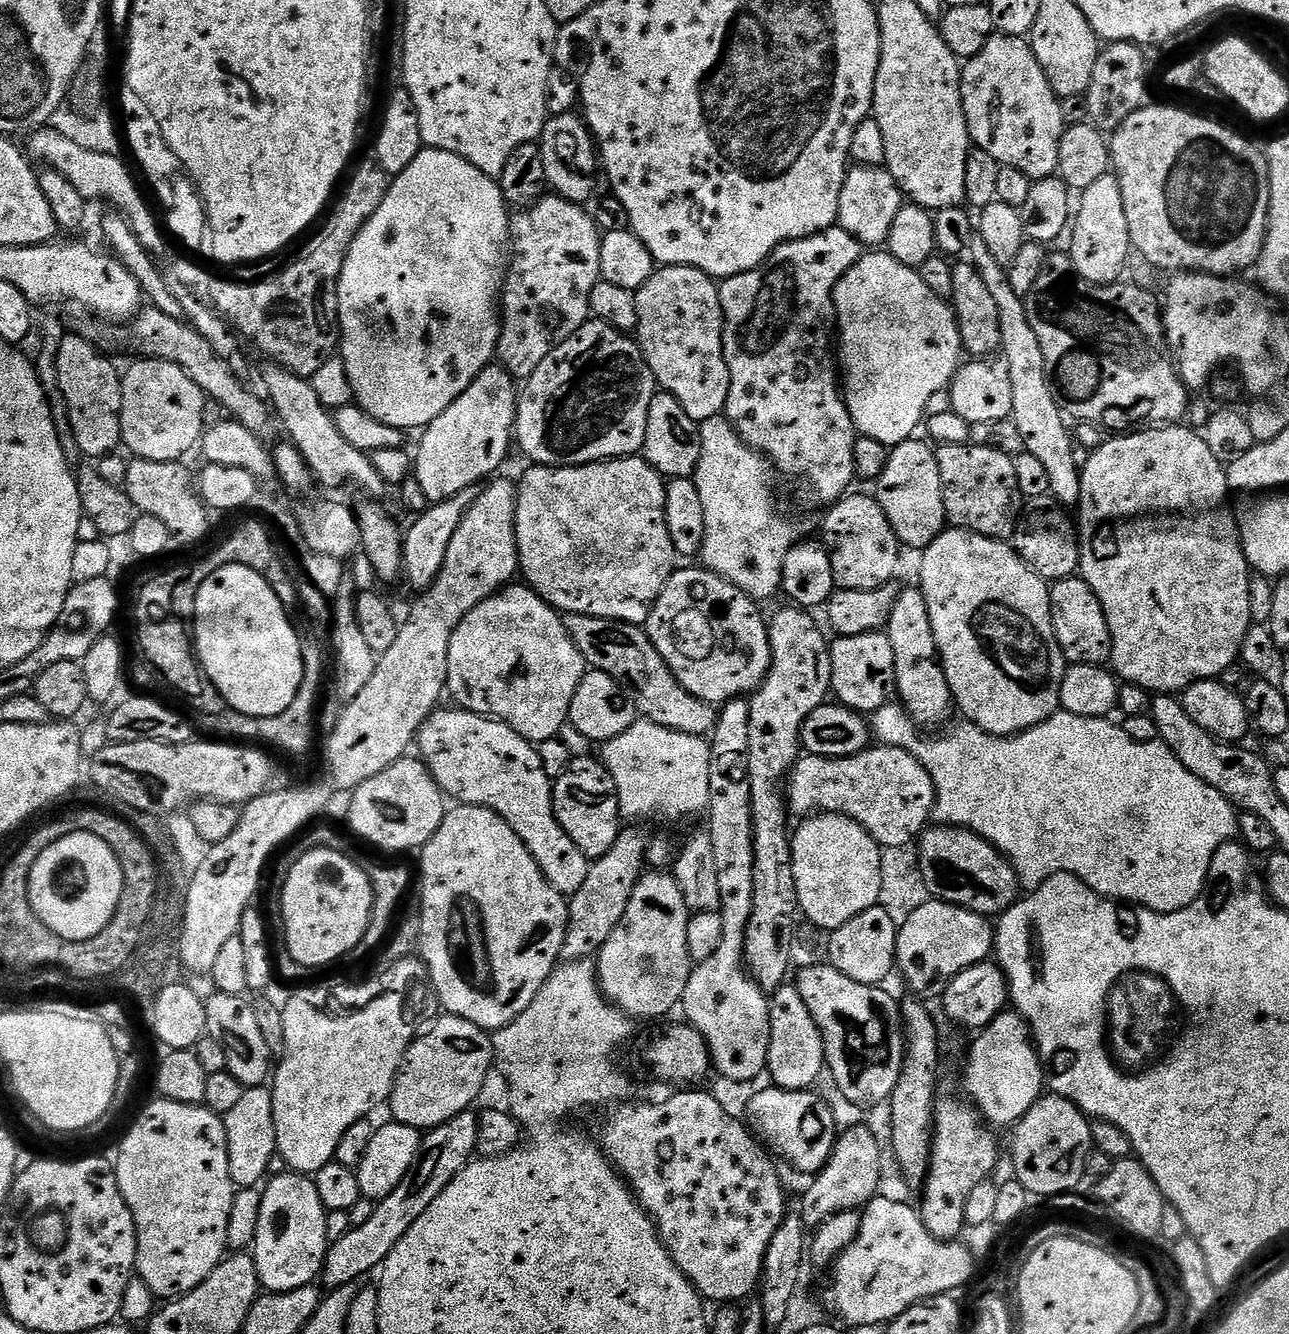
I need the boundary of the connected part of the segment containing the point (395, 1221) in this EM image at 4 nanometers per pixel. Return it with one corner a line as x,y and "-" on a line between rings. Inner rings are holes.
469,1110
431,1129
421,1139
420,1158
406,1174
406,1178
398,1182
398,1190
377,1203
366,1226
351,1227
344,1237
329,1243
322,1273
325,1289
356,1284
367,1272
375,1273
383,1265
390,1250
402,1242
406,1230
410,1230
410,1226
414,1226
414,1222
418,1222
418,1218
430,1210
434,1198
438,1198
438,1194
442,1194
442,1190
446,1190
446,1186
450,1186
456,1175
476,1156
479,1121
479,1115

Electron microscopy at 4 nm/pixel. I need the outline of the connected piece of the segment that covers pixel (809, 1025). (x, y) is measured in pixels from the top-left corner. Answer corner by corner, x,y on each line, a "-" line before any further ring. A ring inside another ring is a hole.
785,982
770,996
770,1054
767,1075
772,1075
771,1083
787,1092
803,1092
826,1072
824,1063
824,1043
814,1022
814,1014
798,994
795,983

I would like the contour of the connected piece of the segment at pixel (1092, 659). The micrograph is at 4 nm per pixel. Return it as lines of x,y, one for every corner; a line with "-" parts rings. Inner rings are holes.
1079,575
1068,576
1051,585
1050,614
1058,646
1069,665
1104,666
1111,661
1112,639
1102,602
1098,602
1098,594
1094,594
1094,590
1090,590
1090,586

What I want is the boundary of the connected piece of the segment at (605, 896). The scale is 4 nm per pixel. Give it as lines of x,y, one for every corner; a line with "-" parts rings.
621,827
620,837
616,839
614,846
610,846
610,850
602,854
602,858
591,861
586,882
582,882
579,890
568,900
568,929
560,951
565,961
592,960
606,938
614,934
618,922
622,922
630,894
634,894
634,886
640,881
646,868
650,836
640,828
643,827

